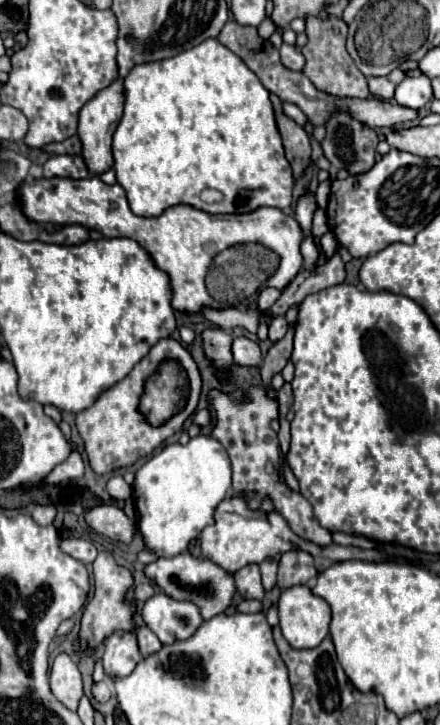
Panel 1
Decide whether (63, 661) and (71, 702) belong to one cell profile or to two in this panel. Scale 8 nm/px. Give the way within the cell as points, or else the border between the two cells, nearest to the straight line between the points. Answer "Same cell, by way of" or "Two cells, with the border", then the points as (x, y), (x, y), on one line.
Same cell, by way of (69, 682)

